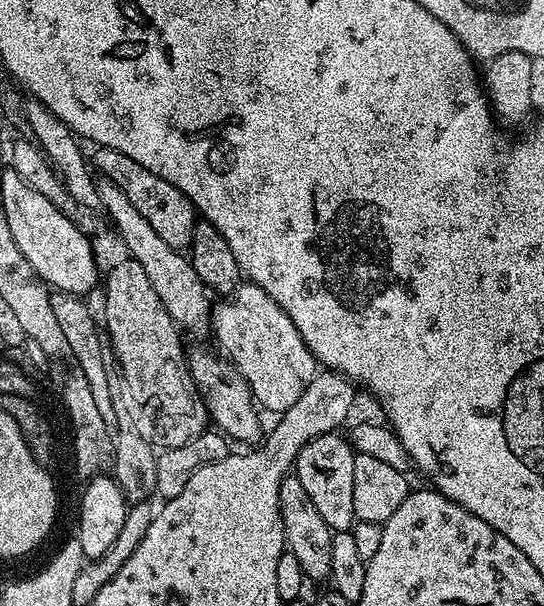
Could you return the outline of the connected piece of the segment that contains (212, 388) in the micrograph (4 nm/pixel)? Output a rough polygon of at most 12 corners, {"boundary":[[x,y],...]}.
{"boundary":[[190,349],[189,371],[212,425],[260,443],[257,403],[220,353]]}

